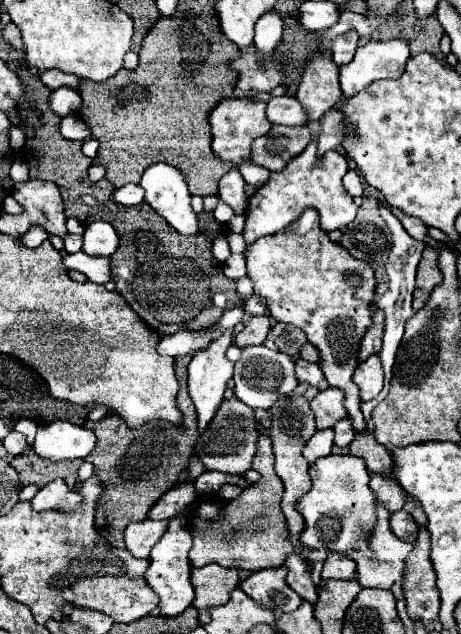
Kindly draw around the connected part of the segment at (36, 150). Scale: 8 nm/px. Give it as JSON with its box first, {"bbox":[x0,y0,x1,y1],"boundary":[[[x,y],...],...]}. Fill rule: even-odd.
{"bbox":[17,60,241,335],"boundary":[[[23,60],[17,63],[17,73],[27,87],[29,103],[39,109],[43,121],[41,127],[19,125],[25,135],[25,145],[19,149],[19,159],[29,165],[29,179],[53,181],[59,187],[67,217],[75,217],[81,223],[103,219],[113,225],[121,245],[111,255],[111,281],[115,281],[115,289],[139,313],[139,317],[161,335],[173,335],[177,331],[207,329],[213,325],[223,315],[223,309],[213,305],[213,295],[219,291],[227,295],[227,309],[239,307],[241,299],[237,285],[233,279],[223,275],[223,265],[211,253],[211,241],[201,233],[185,237],[173,231],[173,227],[169,227],[169,223],[165,223],[145,201],[133,207],[115,203],[115,187],[105,179],[97,183],[87,181],[87,169],[93,159],[83,155],[81,141],[69,141],[59,133],[61,117],[49,109],[51,89],[39,81],[37,71],[29,69]]]}

